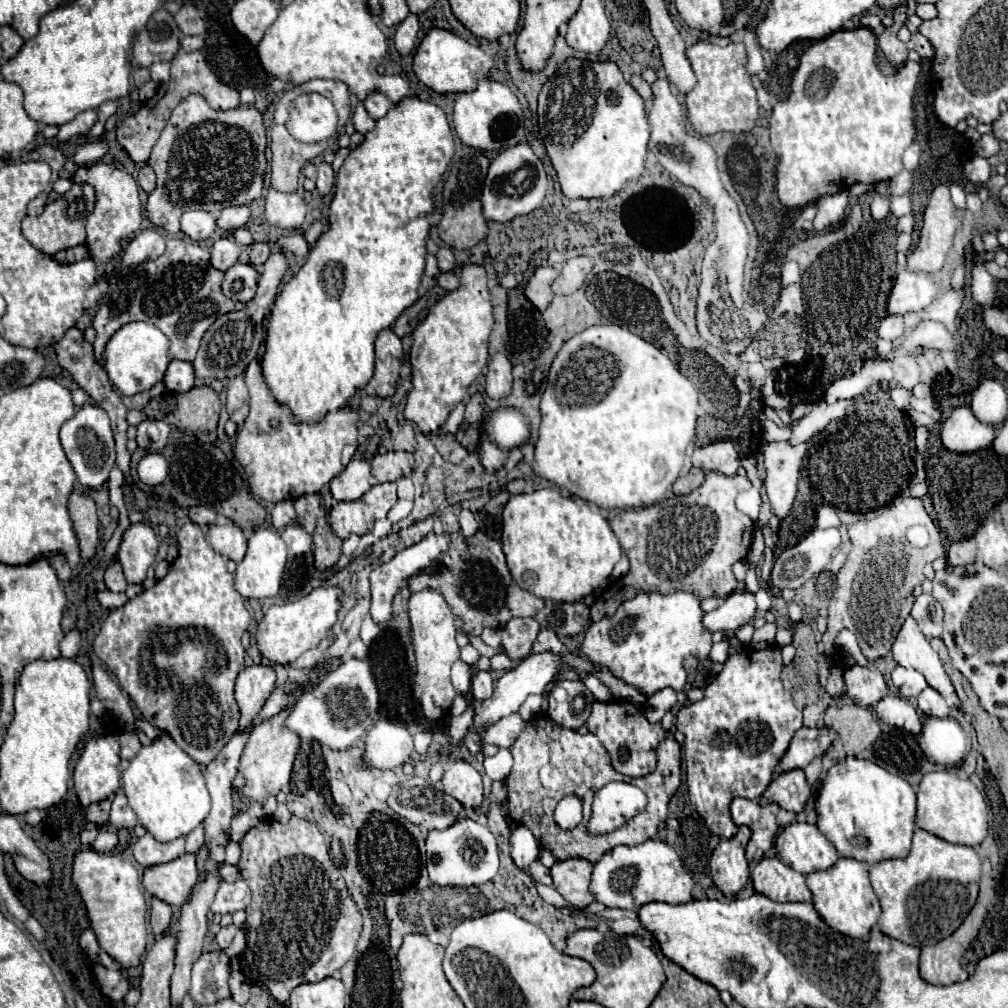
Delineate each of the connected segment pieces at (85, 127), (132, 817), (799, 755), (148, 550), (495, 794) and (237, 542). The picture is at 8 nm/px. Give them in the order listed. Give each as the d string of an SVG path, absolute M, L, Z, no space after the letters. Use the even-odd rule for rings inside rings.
M86 110L86 112L82 112L82 114L78 114L72 122L64 124L64 126L60 128L56 140L62 144L62 142L70 140L72 136L80 136L80 134L84 134L84 132L88 134L94 122L96 122L96 112L94 112L94 110Z
M118 792L112 800L112 812L110 812L110 824L114 828L126 828L126 830L134 830L134 826L138 824L136 814L132 812L124 792Z
M800 728L794 734L788 752L778 762L776 772L782 774L794 768L806 768L814 758L824 756L834 740L836 736L834 732L830 732L830 728Z
M148 522L130 524L122 534L118 560L122 562L128 584L140 584L146 578L148 566L154 562L158 552L158 540Z
M493 781L491 797L498 805L506 801L507 786L504 781Z
M214 524L210 526L208 532L208 544L222 554L224 558L234 560L236 564L244 558L246 554L246 536L236 524Z

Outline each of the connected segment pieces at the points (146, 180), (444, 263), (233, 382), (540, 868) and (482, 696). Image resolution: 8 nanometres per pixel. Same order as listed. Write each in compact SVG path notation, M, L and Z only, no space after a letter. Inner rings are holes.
M144 164L144 166L140 168L140 172L138 172L138 184L140 184L140 188L142 188L146 194L154 192L154 188L156 188L156 174L154 174L154 170L152 170L148 164Z
M442 246L436 254L438 258L438 266L440 270L452 270L454 268L454 256L452 256L452 250L448 246Z
M244 376L226 380L226 392L228 392L226 410L230 414L230 420L234 420L240 426L240 424L244 424L244 420L248 416L248 388L244 382Z
M534 862L532 866L530 866L530 874L532 874L532 878L536 880L536 882L540 882L540 884L546 884L546 886L552 886L552 878L550 878L550 870L542 864L542 862Z
M476 672L476 676L472 678L472 696L474 700L480 704L482 700L488 700L492 696L492 678L490 678L490 672Z

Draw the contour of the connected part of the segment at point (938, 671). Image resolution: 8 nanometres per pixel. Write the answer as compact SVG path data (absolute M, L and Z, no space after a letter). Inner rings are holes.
M912 616L906 618L902 624L902 630L898 632L894 644L892 644L892 656L894 660L904 668L914 668L926 676L926 682L938 690L944 698L954 694L954 686L944 672L944 666L938 658L938 652L932 650L924 634L920 632L916 620Z

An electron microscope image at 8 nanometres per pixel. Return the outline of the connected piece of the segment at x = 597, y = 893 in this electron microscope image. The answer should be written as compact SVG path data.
M646 840L638 846L616 846L594 864L590 892L608 908L638 910L648 902L684 904L692 900L694 880L680 862L676 850L664 840Z

